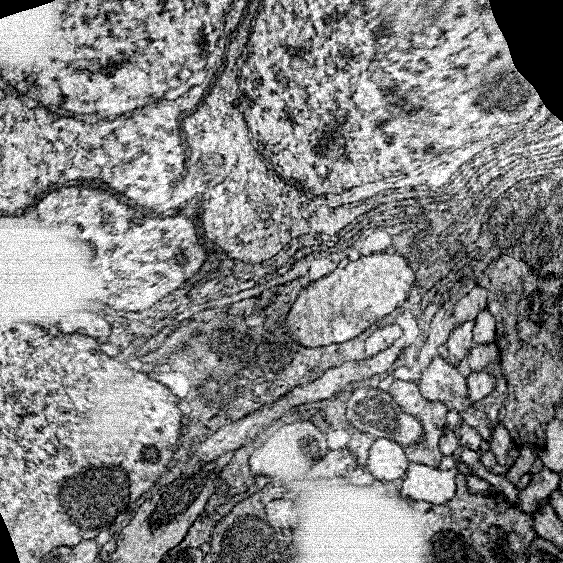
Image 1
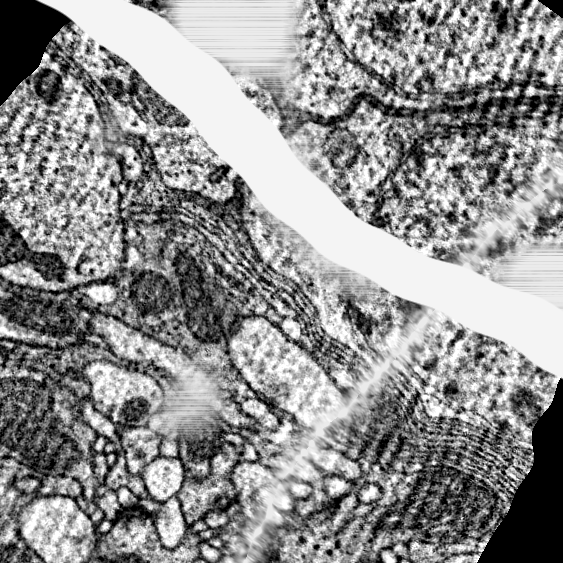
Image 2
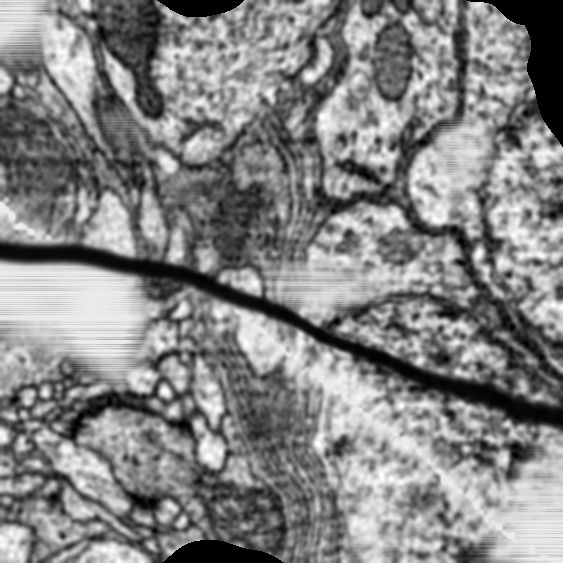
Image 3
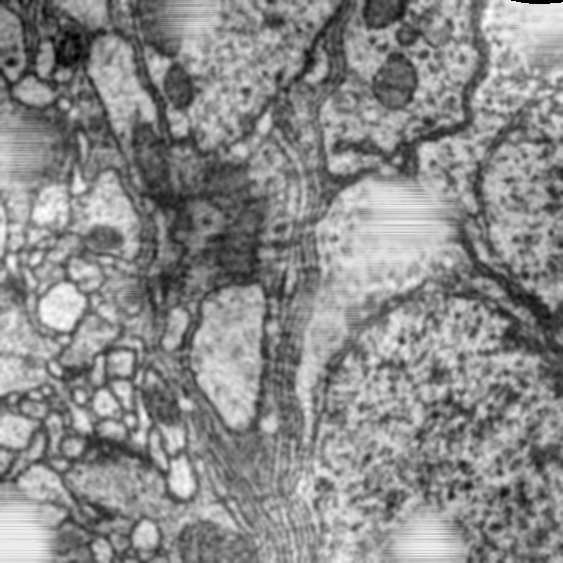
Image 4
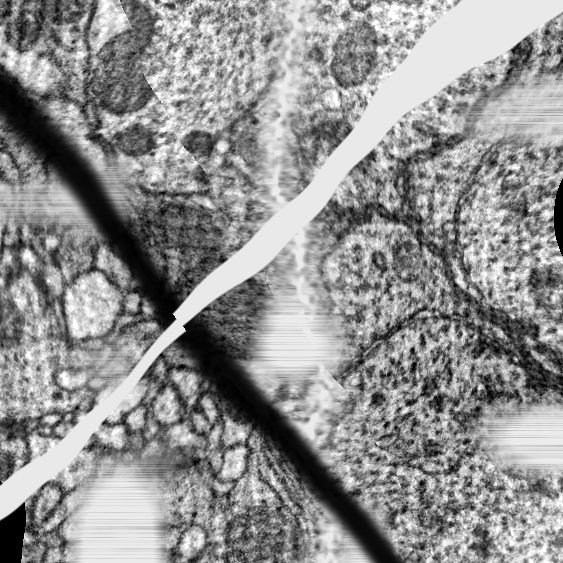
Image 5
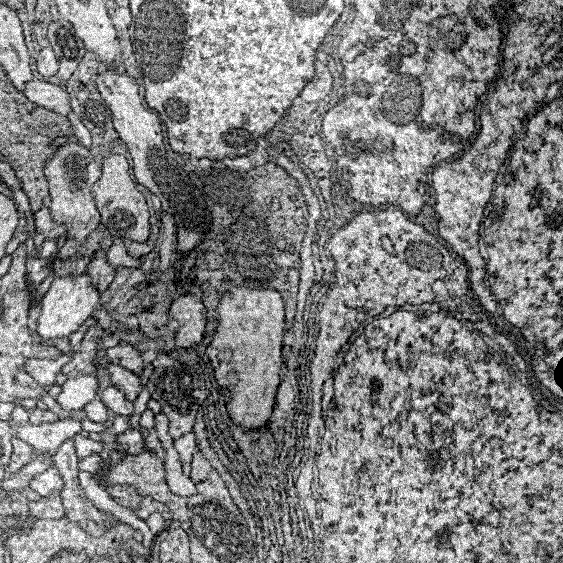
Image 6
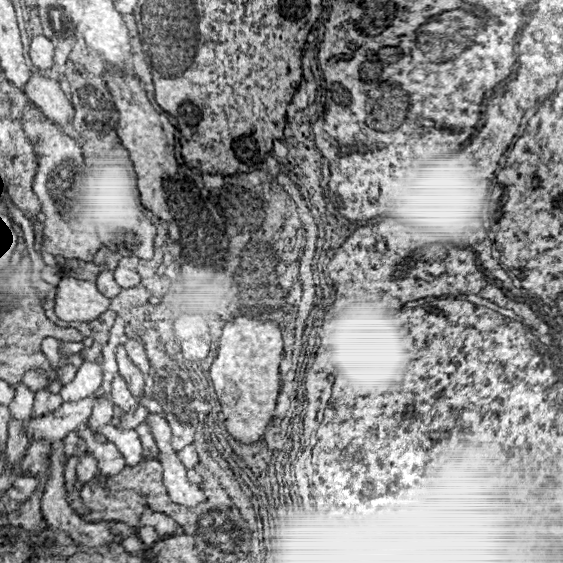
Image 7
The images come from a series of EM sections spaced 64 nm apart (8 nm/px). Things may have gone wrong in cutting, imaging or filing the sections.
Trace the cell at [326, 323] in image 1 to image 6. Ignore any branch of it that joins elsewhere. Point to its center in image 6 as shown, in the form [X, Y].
[246, 352]

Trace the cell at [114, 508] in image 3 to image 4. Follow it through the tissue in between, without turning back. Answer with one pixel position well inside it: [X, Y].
[40, 483]

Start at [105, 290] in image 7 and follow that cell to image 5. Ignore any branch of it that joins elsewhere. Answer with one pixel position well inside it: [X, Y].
[120, 270]

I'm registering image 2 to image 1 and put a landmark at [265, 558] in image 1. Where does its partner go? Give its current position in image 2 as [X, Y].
[17, 430]

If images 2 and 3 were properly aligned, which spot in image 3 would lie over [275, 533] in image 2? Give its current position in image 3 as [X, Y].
[112, 405]

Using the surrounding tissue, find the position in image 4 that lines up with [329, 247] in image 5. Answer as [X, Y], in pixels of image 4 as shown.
[320, 213]

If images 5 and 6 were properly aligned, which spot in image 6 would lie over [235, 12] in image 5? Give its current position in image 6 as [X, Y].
[264, 25]

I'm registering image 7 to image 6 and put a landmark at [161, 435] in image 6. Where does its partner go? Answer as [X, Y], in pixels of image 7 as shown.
[164, 442]

